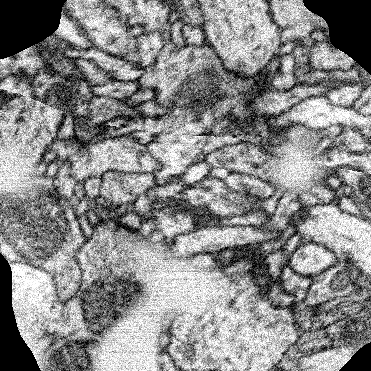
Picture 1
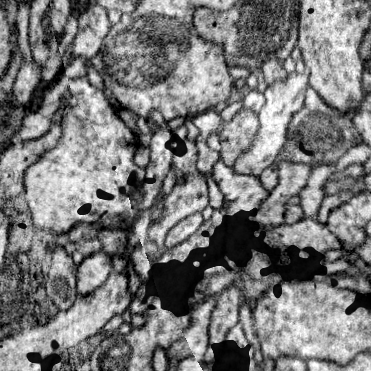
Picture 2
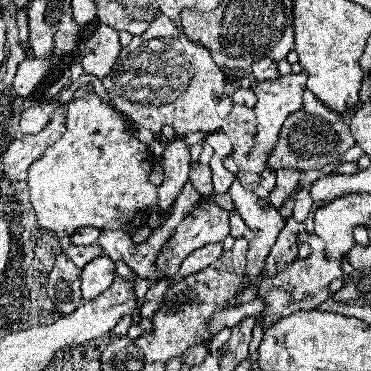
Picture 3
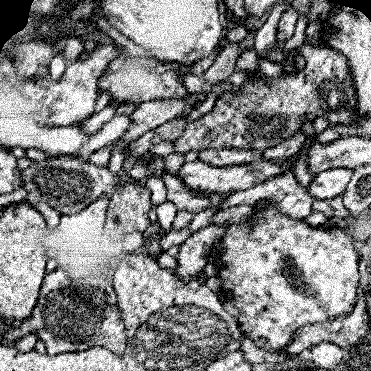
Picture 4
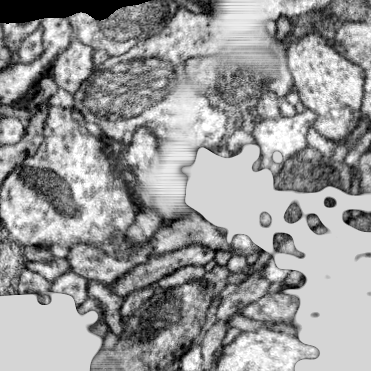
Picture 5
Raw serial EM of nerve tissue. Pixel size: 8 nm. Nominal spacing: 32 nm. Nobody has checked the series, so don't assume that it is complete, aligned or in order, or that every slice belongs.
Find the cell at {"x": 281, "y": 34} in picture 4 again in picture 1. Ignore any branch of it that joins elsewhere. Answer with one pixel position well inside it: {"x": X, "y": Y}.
{"x": 345, "y": 94}

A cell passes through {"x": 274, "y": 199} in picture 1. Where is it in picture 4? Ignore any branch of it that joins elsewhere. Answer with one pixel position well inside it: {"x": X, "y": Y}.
{"x": 199, "y": 174}

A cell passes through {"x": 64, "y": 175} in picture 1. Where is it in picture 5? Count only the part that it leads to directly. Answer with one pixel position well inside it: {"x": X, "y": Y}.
{"x": 268, "y": 107}

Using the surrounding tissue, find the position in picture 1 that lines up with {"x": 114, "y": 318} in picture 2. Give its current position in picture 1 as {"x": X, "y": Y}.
{"x": 343, "y": 210}

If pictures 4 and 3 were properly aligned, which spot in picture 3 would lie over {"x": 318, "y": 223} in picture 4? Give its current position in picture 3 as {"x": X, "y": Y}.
{"x": 85, "y": 234}

